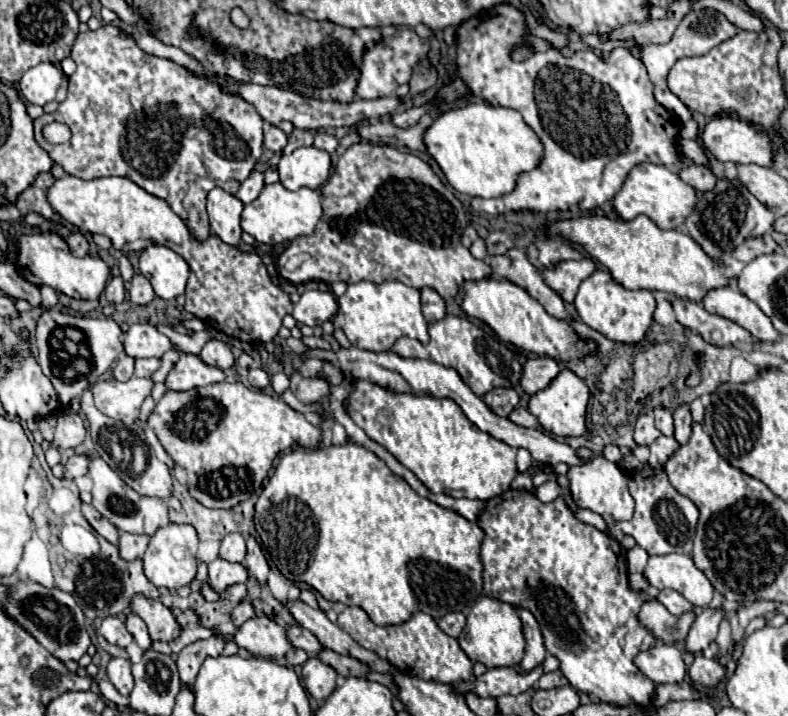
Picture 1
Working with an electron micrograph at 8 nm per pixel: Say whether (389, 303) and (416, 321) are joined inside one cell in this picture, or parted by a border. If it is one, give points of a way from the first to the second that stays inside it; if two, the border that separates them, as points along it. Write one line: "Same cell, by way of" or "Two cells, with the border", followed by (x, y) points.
Same cell, by way of (411, 310)

